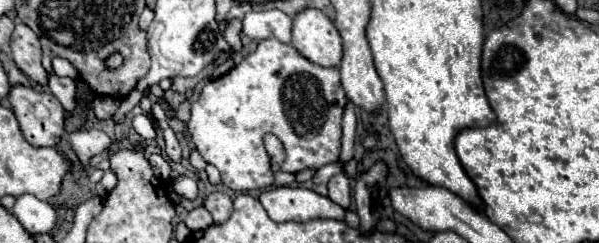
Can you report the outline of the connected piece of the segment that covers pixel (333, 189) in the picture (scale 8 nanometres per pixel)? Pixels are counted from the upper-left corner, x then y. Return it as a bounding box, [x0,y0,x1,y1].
[329,174,351,208]

